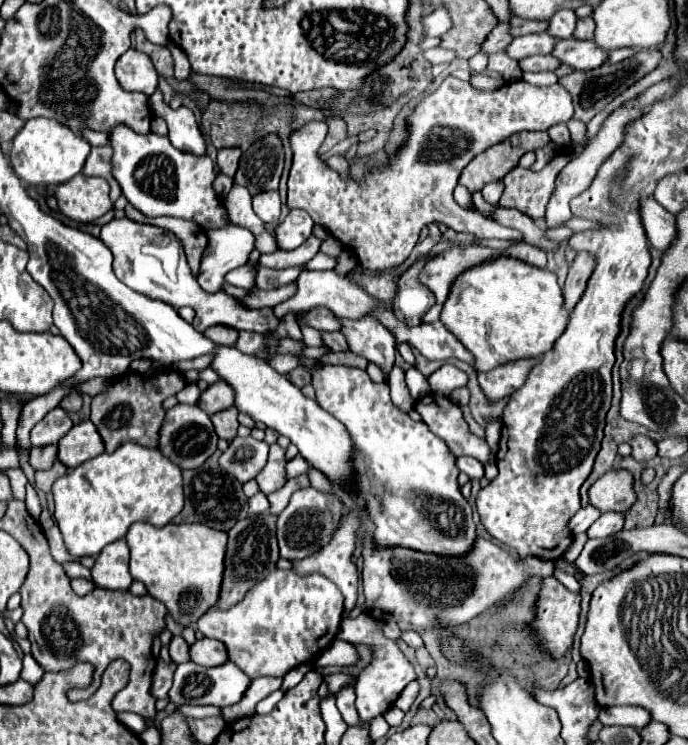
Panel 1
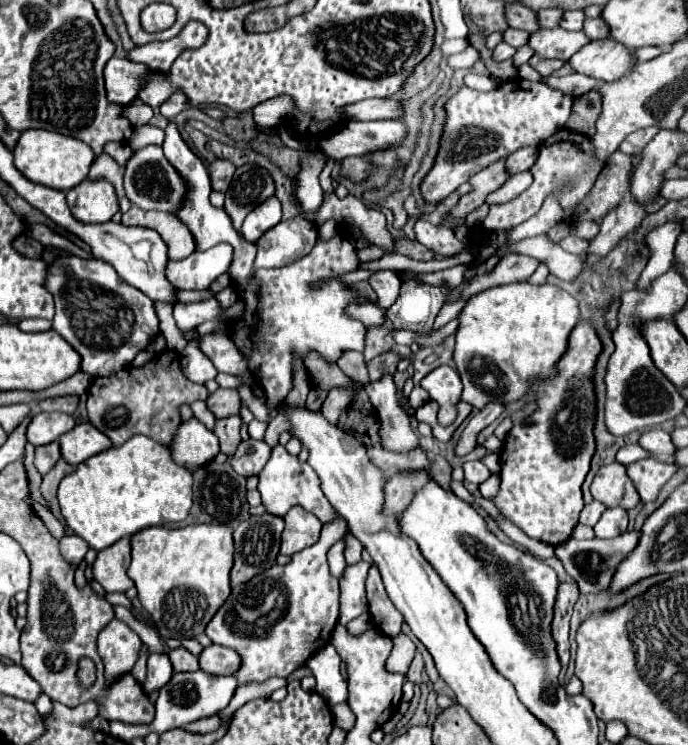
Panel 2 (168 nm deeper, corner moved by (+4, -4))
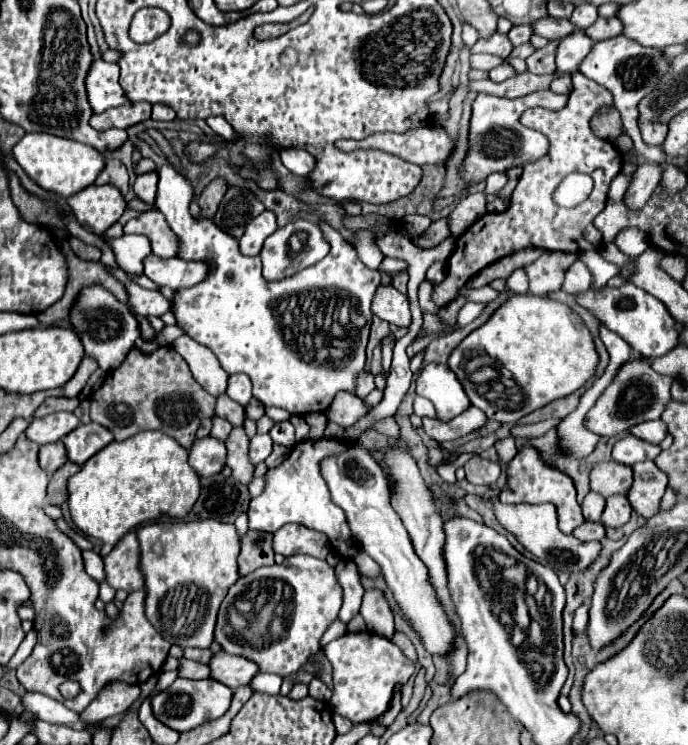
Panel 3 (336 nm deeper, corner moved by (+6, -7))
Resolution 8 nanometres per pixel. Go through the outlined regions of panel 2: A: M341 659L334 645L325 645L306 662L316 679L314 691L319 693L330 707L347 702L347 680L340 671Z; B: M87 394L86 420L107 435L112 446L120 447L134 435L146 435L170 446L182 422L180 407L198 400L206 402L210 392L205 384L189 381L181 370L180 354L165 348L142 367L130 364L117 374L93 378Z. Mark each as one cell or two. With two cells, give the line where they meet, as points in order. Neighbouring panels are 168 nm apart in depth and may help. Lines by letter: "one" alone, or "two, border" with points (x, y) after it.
A: one
B: one

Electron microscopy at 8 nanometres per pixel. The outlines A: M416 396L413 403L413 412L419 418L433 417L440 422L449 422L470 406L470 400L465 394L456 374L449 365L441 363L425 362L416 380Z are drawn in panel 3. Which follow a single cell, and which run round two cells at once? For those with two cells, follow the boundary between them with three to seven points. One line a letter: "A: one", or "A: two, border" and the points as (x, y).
A: two, border (417, 395), (426, 397), (430, 401), (435, 410), (436, 417)

